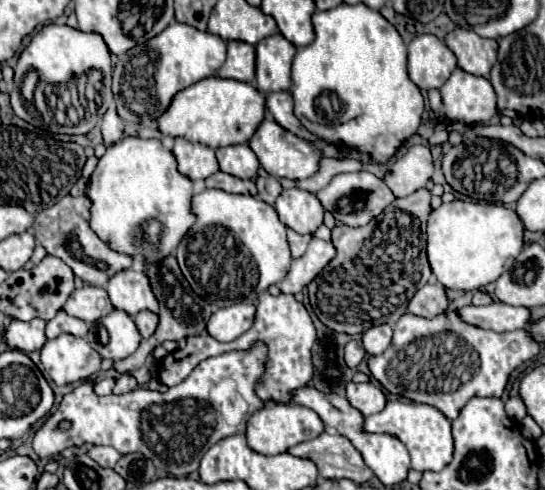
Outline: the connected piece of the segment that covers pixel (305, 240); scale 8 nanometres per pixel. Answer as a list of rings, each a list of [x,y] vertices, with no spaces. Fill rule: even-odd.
[[[287,229],[287,239],[289,239],[289,247],[291,247],[291,257],[301,257],[311,241],[311,235],[299,235],[293,229]]]

